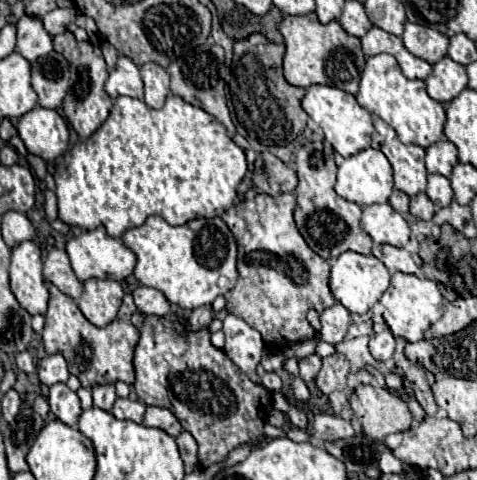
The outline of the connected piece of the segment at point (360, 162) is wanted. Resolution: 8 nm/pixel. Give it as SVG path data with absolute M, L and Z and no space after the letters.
M367 147L357 155L347 157L339 165L335 191L339 197L353 201L361 207L387 203L393 191L393 169L387 157Z

